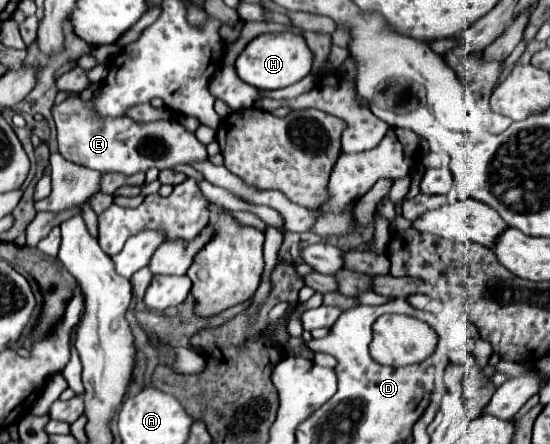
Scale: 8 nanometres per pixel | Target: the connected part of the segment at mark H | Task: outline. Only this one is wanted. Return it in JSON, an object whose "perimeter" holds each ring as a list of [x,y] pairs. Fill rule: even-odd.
{"perimeter":[[[276,32],[276,34],[260,34],[256,36],[244,52],[236,60],[236,74],[240,74],[242,82],[248,82],[250,86],[256,86],[260,90],[278,90],[286,88],[290,84],[296,84],[312,70],[312,52],[306,46],[304,38],[294,32]]]}

